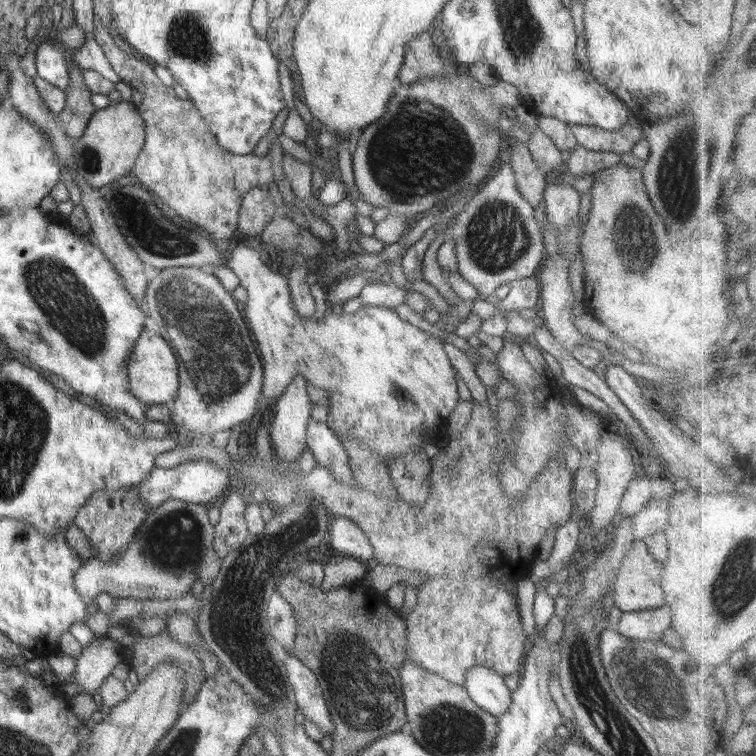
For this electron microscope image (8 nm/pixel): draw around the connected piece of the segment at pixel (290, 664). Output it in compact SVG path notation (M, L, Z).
M283 651L283 662L288 672L290 684L295 692L297 706L302 710L304 718L314 722L318 729L322 729L323 736L332 738L334 722L328 704L324 700L322 689L318 685L318 677L309 664L298 659L295 654Z

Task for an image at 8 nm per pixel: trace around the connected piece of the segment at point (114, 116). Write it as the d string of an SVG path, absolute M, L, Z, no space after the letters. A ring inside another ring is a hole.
M123 99L110 102L108 108L97 109L91 115L84 134L73 142L75 174L96 189L121 180L129 175L145 140L144 118L136 105Z

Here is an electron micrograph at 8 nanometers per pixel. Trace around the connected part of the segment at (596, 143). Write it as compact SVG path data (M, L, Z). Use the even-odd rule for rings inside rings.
M570 124L580 146L596 152L631 152L633 145L645 138L644 130L626 124L618 130L604 130L586 124Z

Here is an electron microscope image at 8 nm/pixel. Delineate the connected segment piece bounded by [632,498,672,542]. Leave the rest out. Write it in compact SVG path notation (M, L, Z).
M669 498L652 501L632 517L634 518L632 529L636 536L634 542L643 541L646 536L652 536L656 533L656 528L672 528L672 526L665 526L668 523L669 505Z

